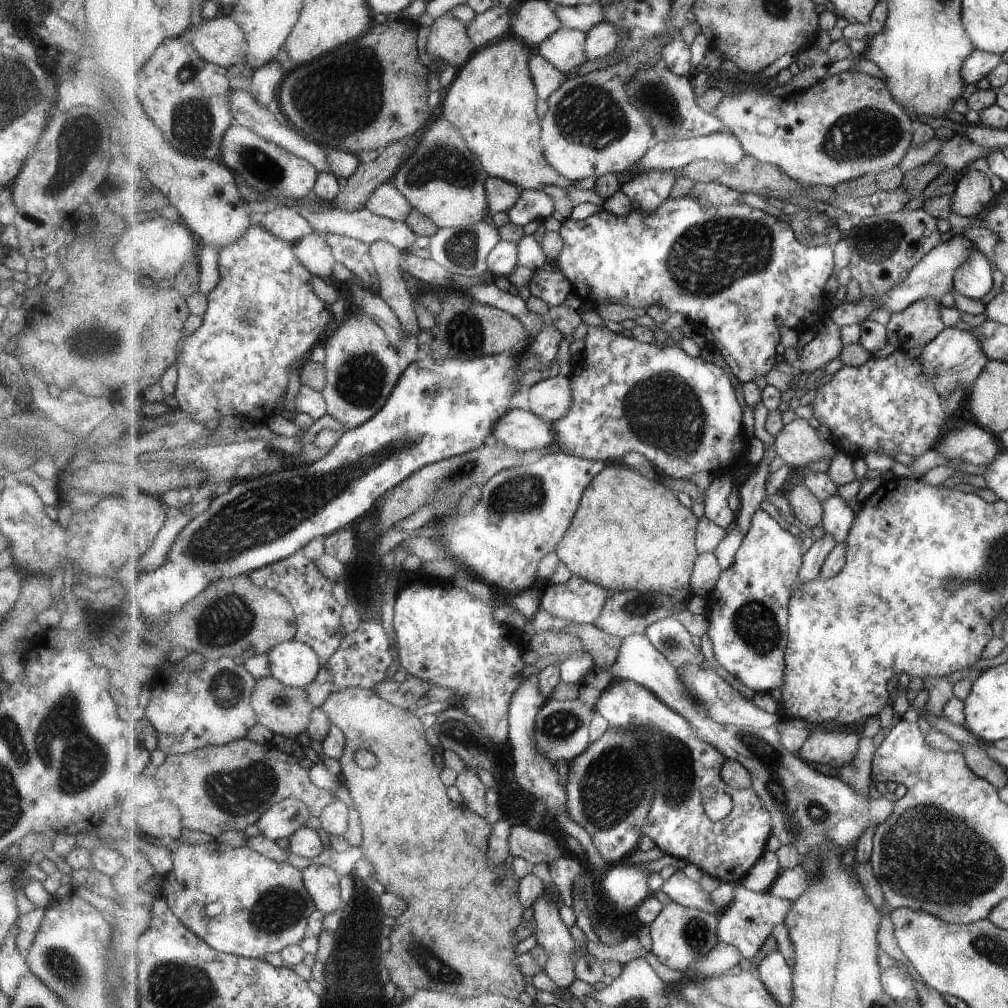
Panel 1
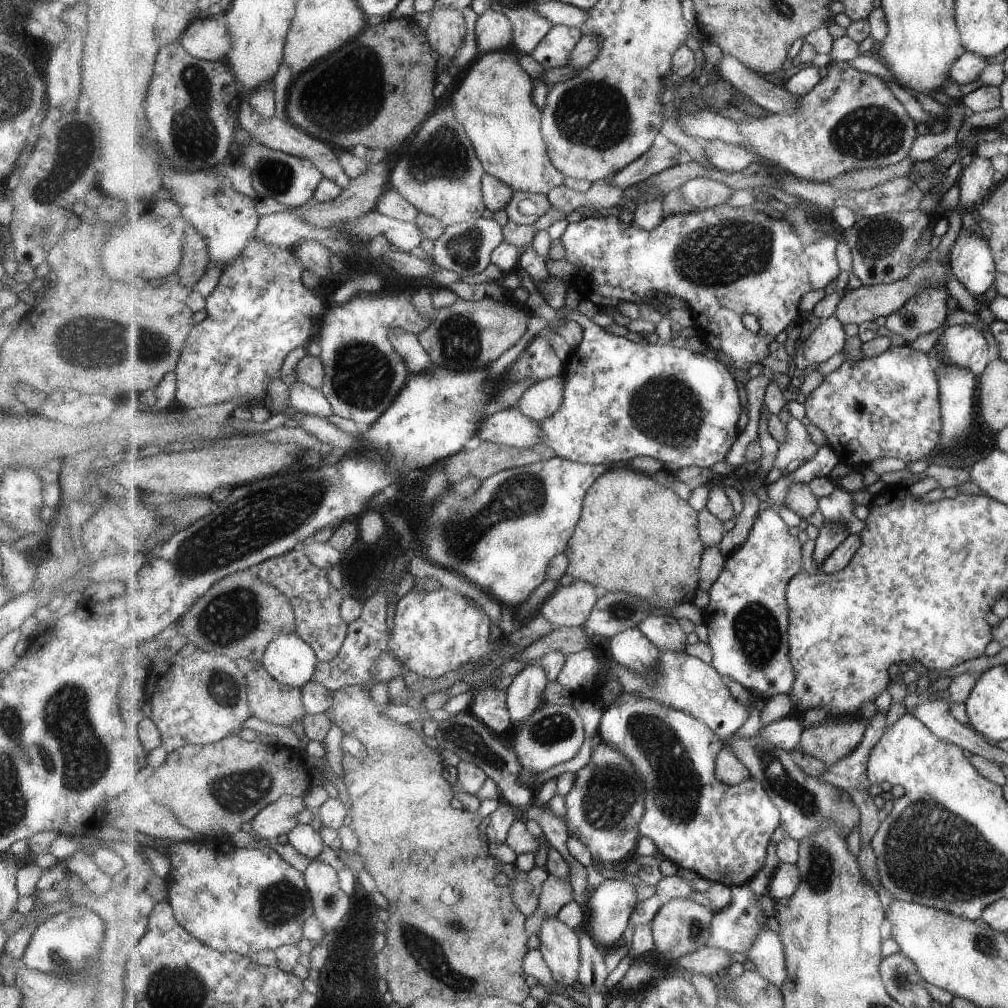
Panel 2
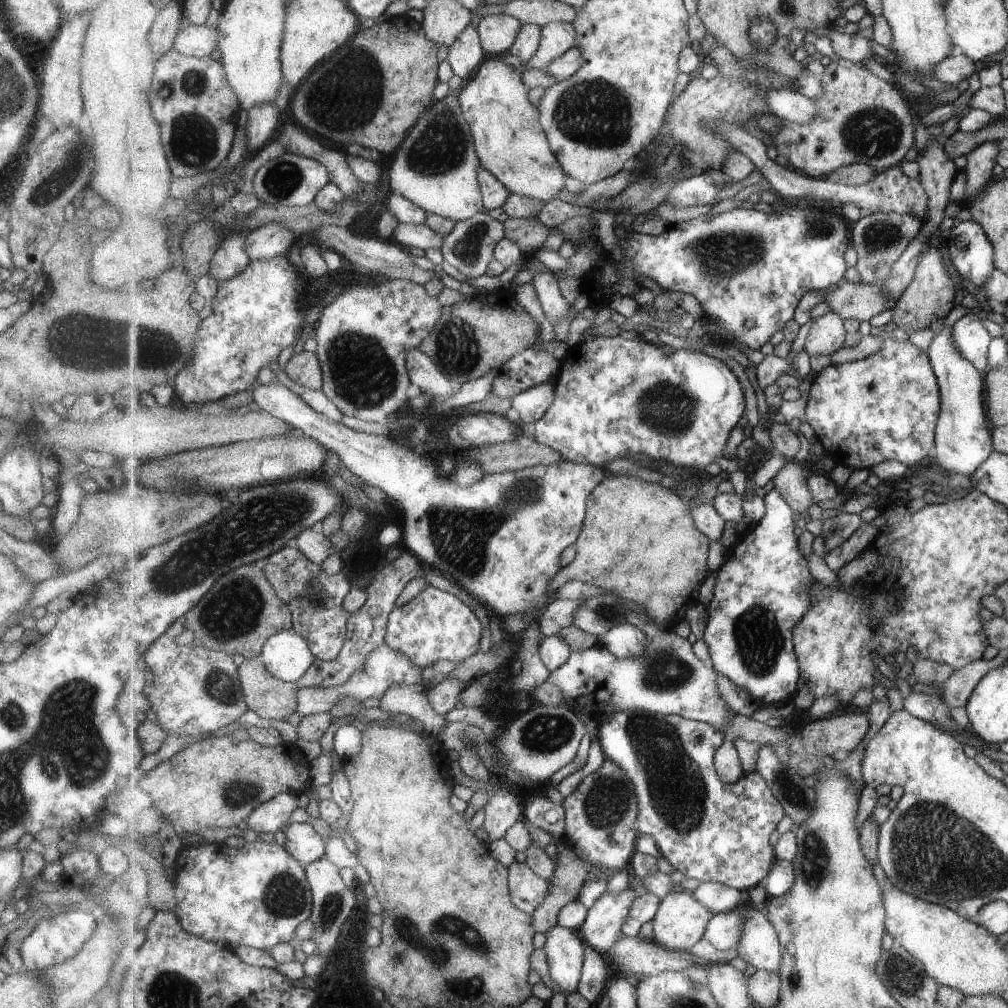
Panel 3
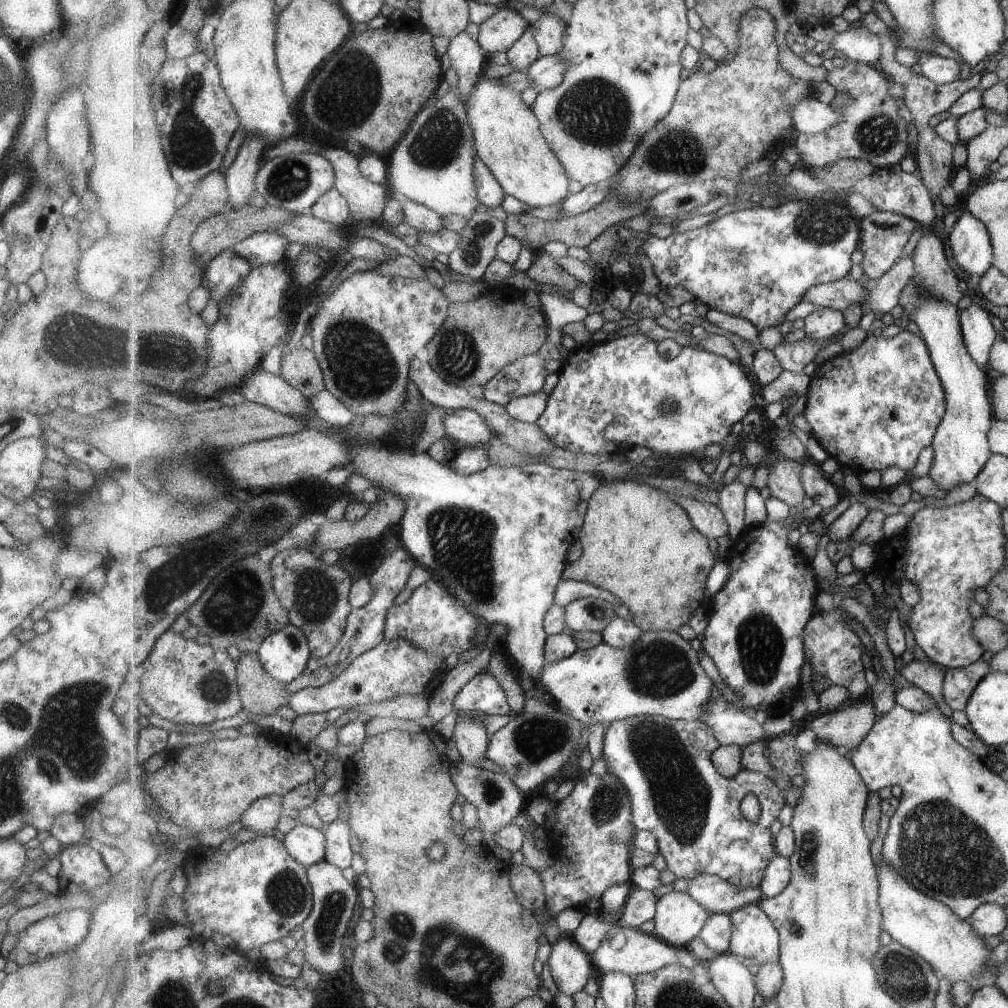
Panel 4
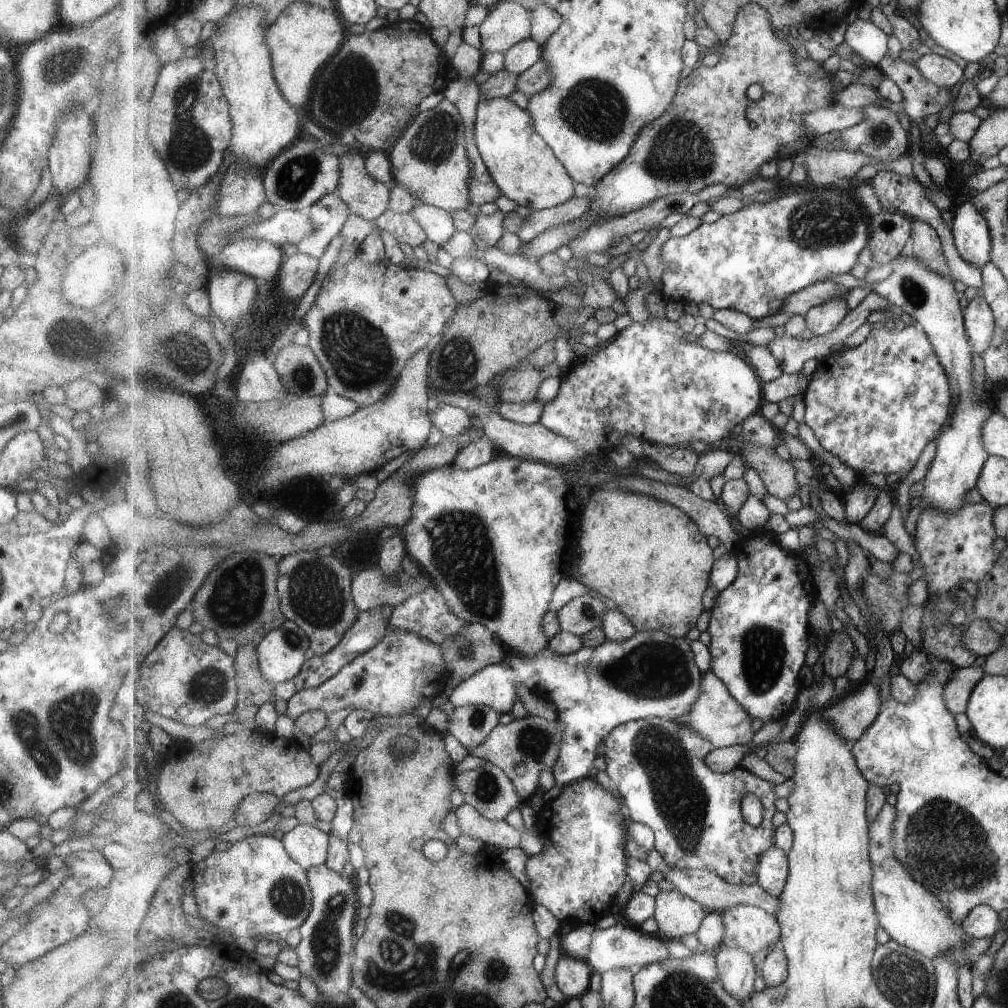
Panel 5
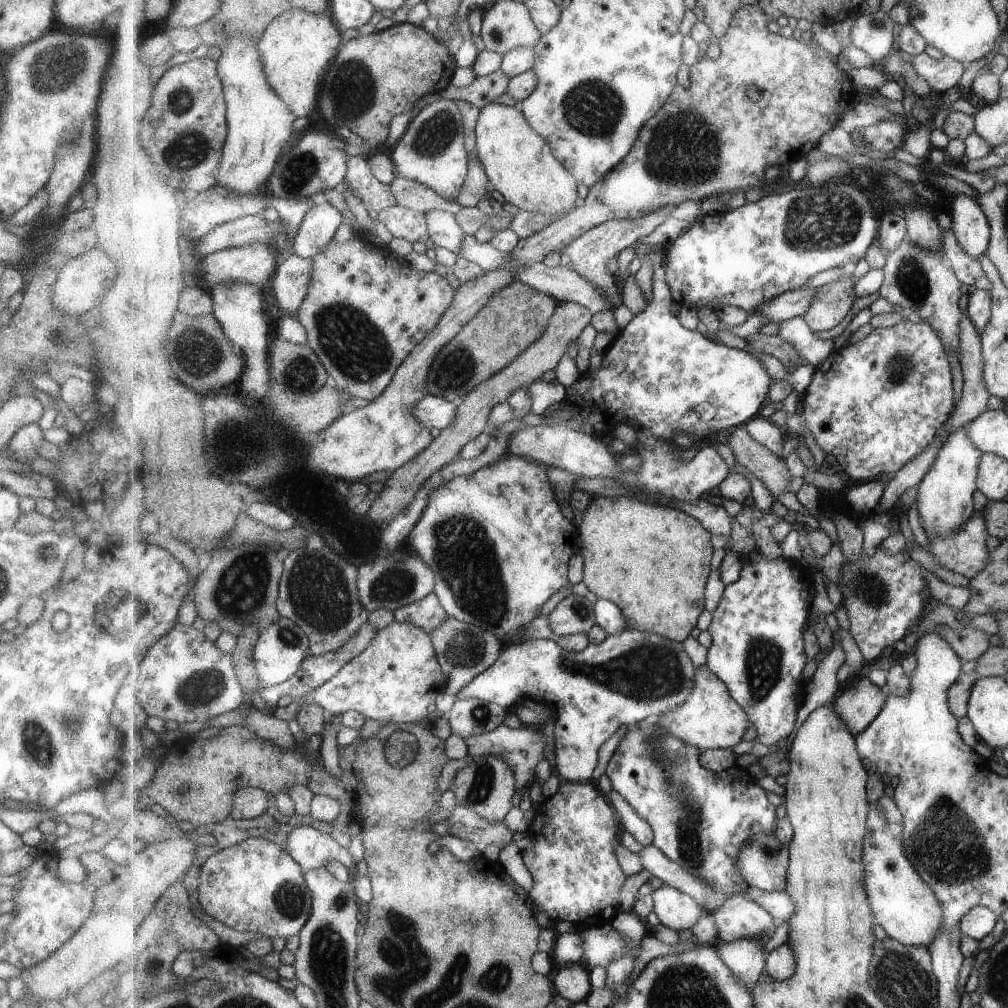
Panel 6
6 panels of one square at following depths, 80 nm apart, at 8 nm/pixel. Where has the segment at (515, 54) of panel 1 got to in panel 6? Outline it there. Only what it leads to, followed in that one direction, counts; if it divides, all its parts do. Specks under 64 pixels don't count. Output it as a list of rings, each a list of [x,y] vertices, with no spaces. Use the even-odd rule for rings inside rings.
[[[499,103],[488,104],[481,109],[476,124],[477,152],[485,167],[492,186],[501,192],[509,203],[520,210],[543,213],[550,217],[561,218],[577,208],[582,201],[579,198],[579,182],[573,173],[553,154],[552,146],[529,124],[528,118],[519,106],[507,106]]]

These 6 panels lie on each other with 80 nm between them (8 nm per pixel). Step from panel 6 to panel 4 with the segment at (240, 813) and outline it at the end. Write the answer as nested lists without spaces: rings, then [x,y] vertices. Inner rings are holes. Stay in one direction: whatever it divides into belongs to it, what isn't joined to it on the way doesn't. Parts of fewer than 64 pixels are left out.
[[[271,795],[257,799],[257,802],[254,802],[244,814],[241,824],[258,835],[270,835],[274,832],[274,828],[277,828],[279,820],[287,813],[283,795]]]

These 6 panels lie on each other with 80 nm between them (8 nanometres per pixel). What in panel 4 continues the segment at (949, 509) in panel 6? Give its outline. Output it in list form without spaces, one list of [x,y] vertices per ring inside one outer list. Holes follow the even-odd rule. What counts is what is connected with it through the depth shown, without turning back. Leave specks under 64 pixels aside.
[[[915,276],[905,287],[900,306],[919,326],[947,395],[947,410],[932,444],[934,460],[929,470],[929,475],[937,481],[944,495],[955,484],[972,484],[992,457],[988,434],[995,416],[989,394],[990,372],[984,371],[973,360],[965,346],[961,332],[961,311],[956,304],[941,299],[928,287],[921,287],[920,280]]]

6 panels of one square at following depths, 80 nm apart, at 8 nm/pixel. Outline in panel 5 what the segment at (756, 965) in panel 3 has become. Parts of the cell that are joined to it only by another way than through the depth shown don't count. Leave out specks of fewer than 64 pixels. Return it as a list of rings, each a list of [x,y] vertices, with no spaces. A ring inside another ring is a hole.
[[[741,905],[732,906],[721,914],[726,926],[725,945],[753,954],[765,948],[773,951],[781,945],[780,922],[769,911],[753,905]]]

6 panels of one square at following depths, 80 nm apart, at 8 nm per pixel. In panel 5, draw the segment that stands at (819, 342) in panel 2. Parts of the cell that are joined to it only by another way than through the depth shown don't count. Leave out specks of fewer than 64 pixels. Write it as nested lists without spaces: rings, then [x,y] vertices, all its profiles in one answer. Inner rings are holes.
[[[840,297],[806,312],[807,328],[815,337],[823,337],[839,329],[849,314],[847,297]]]

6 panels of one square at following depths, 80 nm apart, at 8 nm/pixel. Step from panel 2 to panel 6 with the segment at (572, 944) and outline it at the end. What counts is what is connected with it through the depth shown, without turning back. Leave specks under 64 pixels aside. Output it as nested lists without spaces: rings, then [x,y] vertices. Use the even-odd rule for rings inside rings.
[[[584,963],[563,966],[554,976],[554,984],[559,994],[573,1004],[585,1001],[594,989],[591,969]]]

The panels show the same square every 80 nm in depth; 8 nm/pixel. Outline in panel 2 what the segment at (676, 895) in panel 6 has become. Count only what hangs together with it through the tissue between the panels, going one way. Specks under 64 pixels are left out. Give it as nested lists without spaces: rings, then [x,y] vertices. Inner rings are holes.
[[[673,899],[664,903],[659,914],[653,919],[651,931],[654,941],[654,953],[664,958],[672,955],[675,959],[700,951],[709,946],[712,920],[716,912],[689,899]]]

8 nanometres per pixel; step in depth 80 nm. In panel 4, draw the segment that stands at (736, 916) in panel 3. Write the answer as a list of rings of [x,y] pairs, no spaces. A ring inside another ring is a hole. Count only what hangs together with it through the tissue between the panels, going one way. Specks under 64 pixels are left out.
[[[712,913],[699,937],[706,946],[720,955],[730,950],[733,935],[734,924],[731,915]]]

